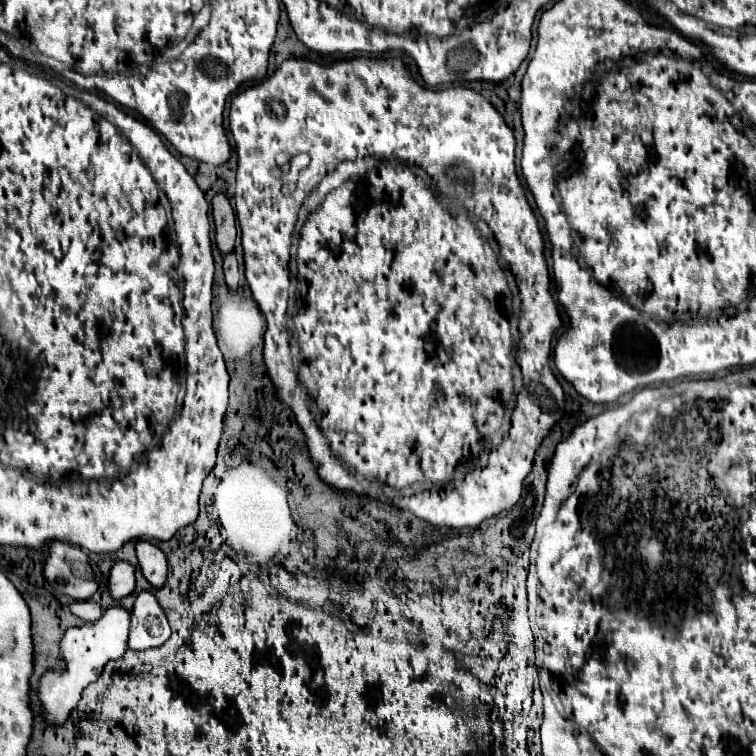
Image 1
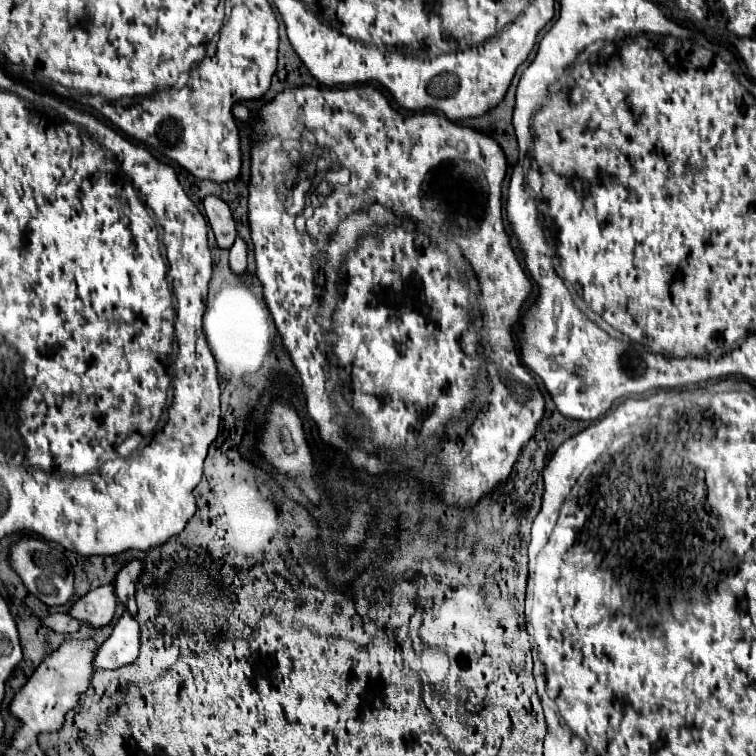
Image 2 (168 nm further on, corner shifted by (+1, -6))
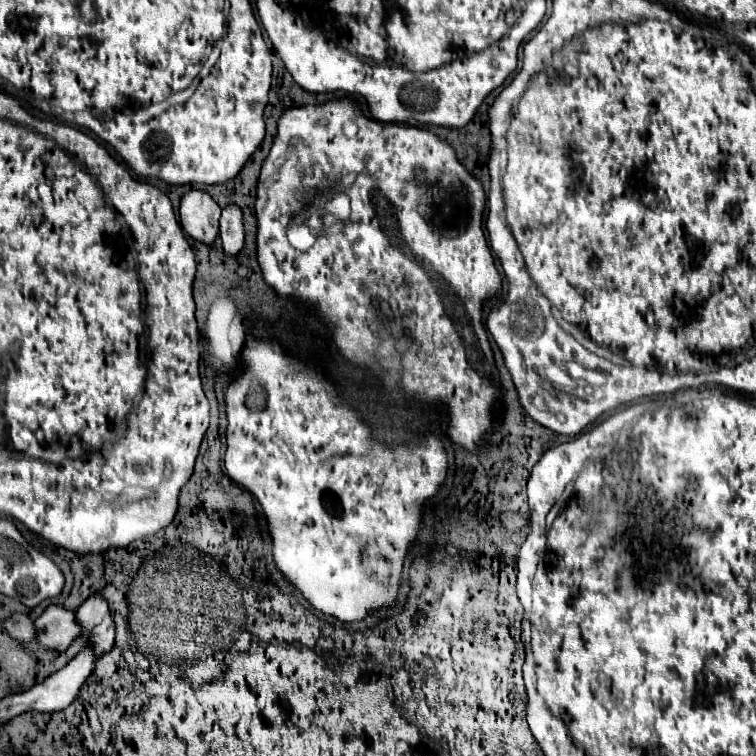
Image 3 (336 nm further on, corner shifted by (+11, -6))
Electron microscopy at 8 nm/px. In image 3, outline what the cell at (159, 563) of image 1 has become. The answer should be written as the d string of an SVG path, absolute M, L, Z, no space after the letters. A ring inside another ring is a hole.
M92 594L76 612L78 622L84 626L84 634L90 634L96 656L106 654L114 648L116 624L110 614L108 600L102 594Z

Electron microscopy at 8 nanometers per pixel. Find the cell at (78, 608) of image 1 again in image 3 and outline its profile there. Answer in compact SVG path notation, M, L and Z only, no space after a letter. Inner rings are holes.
M14 614L4 622L4 628L8 630L8 634L20 642L32 642L38 638L36 634L36 626L34 622L26 616L26 614Z

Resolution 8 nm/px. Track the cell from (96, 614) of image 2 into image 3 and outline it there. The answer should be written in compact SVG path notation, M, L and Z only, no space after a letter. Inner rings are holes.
M56 604L48 606L36 620L36 630L42 646L60 652L64 652L82 634L82 626L76 622L76 612Z

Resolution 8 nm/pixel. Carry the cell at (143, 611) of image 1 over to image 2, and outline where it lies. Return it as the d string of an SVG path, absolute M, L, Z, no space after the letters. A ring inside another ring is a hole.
M122 614L108 640L94 654L94 670L114 670L138 658L140 628L136 618Z

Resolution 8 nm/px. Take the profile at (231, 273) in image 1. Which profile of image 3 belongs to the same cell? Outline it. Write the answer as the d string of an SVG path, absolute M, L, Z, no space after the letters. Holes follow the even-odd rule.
M226 206L220 218L220 238L226 256L236 256L244 246L242 212L238 206Z

